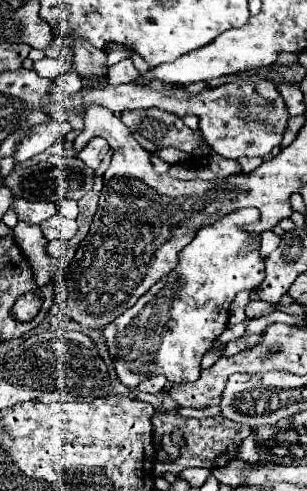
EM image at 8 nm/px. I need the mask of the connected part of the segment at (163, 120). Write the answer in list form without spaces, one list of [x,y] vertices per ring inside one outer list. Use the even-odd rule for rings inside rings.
[[[160,109],[124,111],[122,123],[130,129],[134,139],[148,153],[154,153],[164,147],[194,153],[194,149],[202,143],[202,135],[198,131],[190,131],[180,117],[168,111]]]

